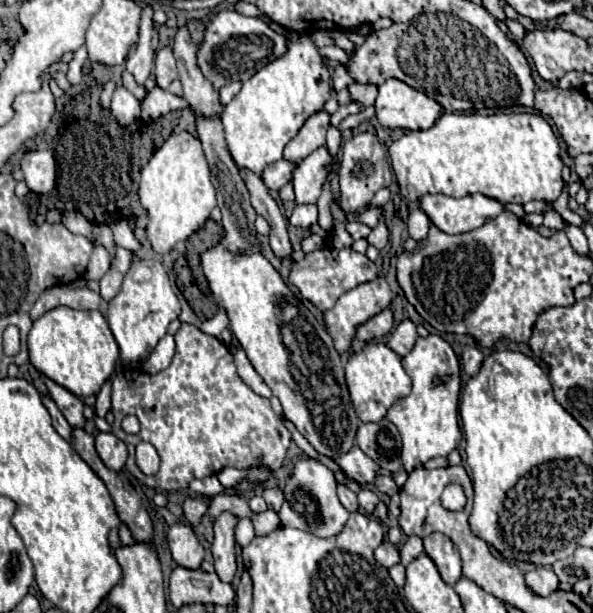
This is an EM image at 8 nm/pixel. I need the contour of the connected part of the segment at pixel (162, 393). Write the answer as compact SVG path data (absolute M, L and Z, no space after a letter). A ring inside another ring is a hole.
M182 323L180 329L174 335L176 339L176 353L170 363L170 367L148 375L142 369L120 369L112 377L112 407L114 413L114 427L112 433L122 439L128 447L128 461L126 469L144 485L152 489L164 489L164 491L178 491L186 489L192 479L202 479L220 473L224 467L236 467L244 469L248 463L256 463L260 455L264 455L266 463L272 463L272 467L280 469L282 461L286 457L286 449L292 441L290 431L284 427L284 423L276 417L276 413L270 407L270 401L256 395L238 375L236 365L232 359L232 353L224 347L222 341L218 341L212 335L202 333L192 323ZM126 415L136 415L140 421L140 433L138 435L124 435L120 423ZM140 441L148 441L156 447L160 455L160 471L152 477L146 477L134 459L134 447Z

